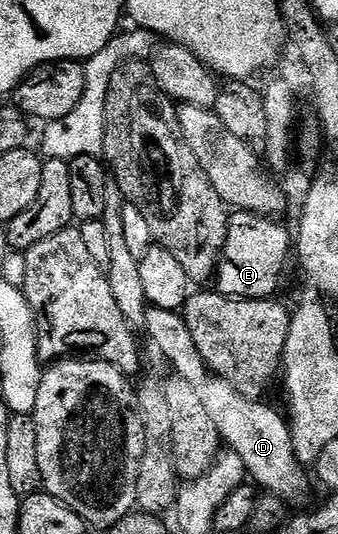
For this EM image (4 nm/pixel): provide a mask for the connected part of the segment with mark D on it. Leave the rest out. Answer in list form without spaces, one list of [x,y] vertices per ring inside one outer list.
[[[150,306],[146,310],[145,335],[150,335],[158,352],[174,367],[179,376],[185,376],[192,382],[200,402],[222,435],[223,445],[229,451],[240,454],[240,462],[244,462],[246,475],[259,489],[271,496],[281,496],[287,502],[293,502],[306,488],[306,476],[303,465],[298,463],[290,441],[290,425],[281,411],[269,408],[262,400],[249,400],[236,390],[232,390],[227,380],[221,380],[209,371],[206,363],[200,358],[196,344],[192,342],[192,334],[186,325],[185,315],[172,310],[160,310]]]

